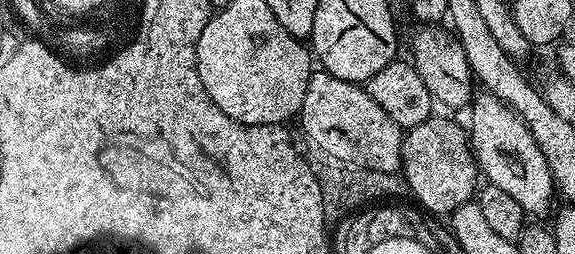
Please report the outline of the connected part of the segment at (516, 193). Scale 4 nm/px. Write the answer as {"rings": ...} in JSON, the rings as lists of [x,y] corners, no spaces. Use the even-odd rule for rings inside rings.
{"rings":[[[488,93],[476,94],[470,104],[470,111],[469,138],[482,178],[487,183],[497,185],[497,189],[505,189],[505,193],[509,193],[509,197],[516,199],[517,205],[521,205],[528,216],[539,217],[535,215],[543,215],[547,210],[550,212],[552,210],[551,194],[554,196],[557,191],[555,180],[551,178],[549,165],[541,149],[537,149],[537,141],[533,141],[533,133],[529,133],[525,121],[521,121],[521,117],[517,117],[517,113],[506,107],[499,98]]]}

